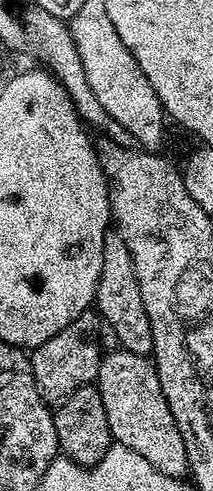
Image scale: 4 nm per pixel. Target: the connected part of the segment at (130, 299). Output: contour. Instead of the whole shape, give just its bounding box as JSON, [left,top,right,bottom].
[94,233,153,356]

